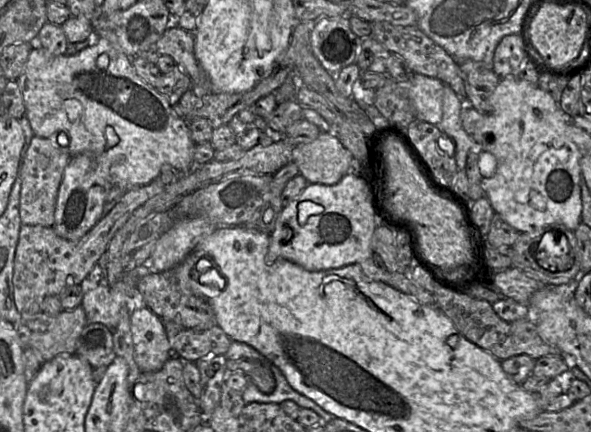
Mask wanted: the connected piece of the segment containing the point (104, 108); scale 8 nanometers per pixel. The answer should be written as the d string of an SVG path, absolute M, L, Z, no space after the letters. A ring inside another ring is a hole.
M105 38L74 55L55 56L33 41L33 48L18 77L17 84L22 93L32 132L42 138L60 132L66 133L70 157L80 154L92 156L104 172L109 173L110 182L123 191L128 191L156 180L164 164L171 165L178 174L192 169L195 143L191 139L189 122L171 106L165 96L138 76L132 59L118 50ZM112 127L119 137L117 145L110 147L105 138L105 128Z

